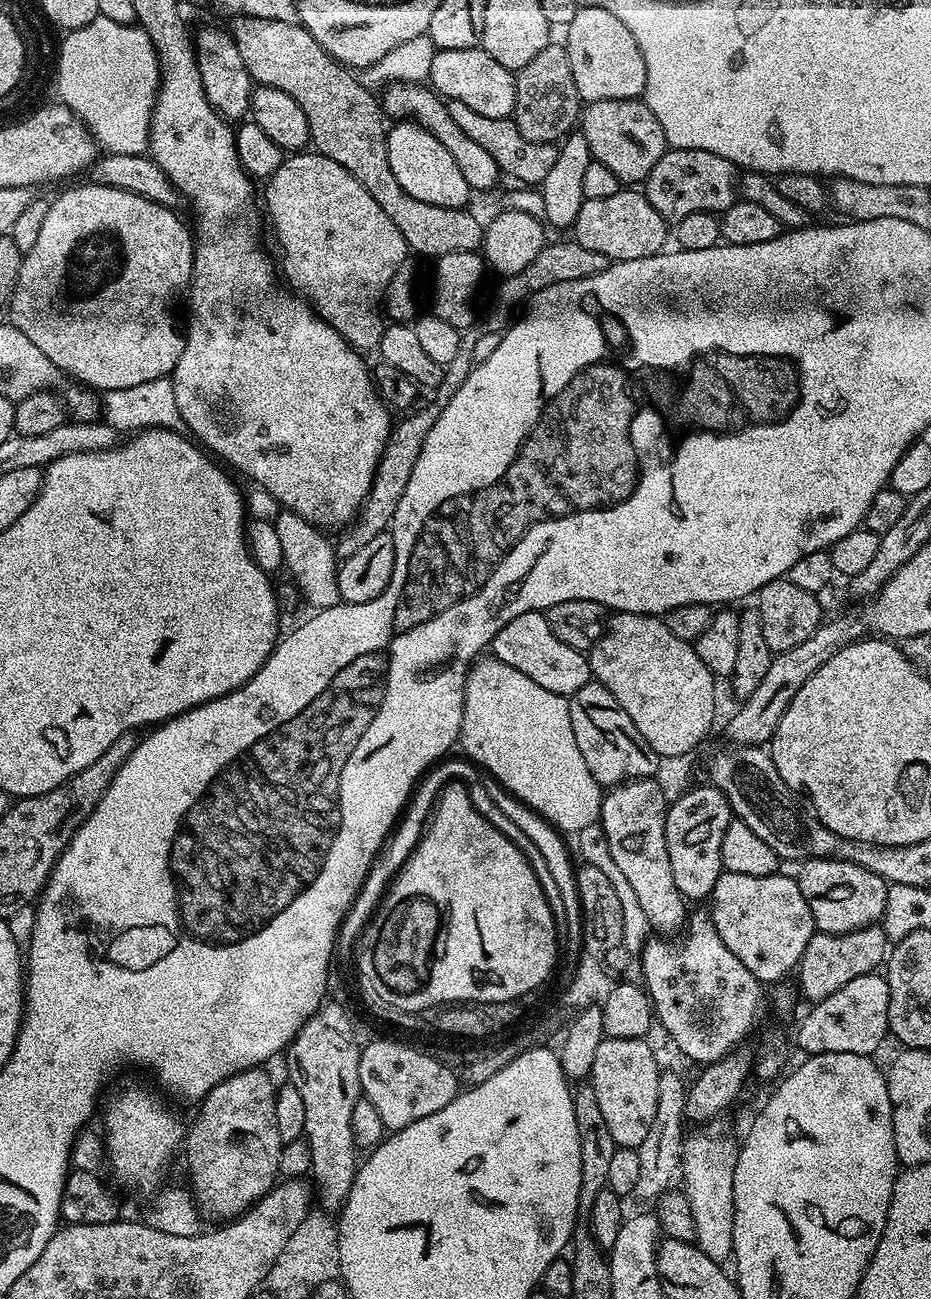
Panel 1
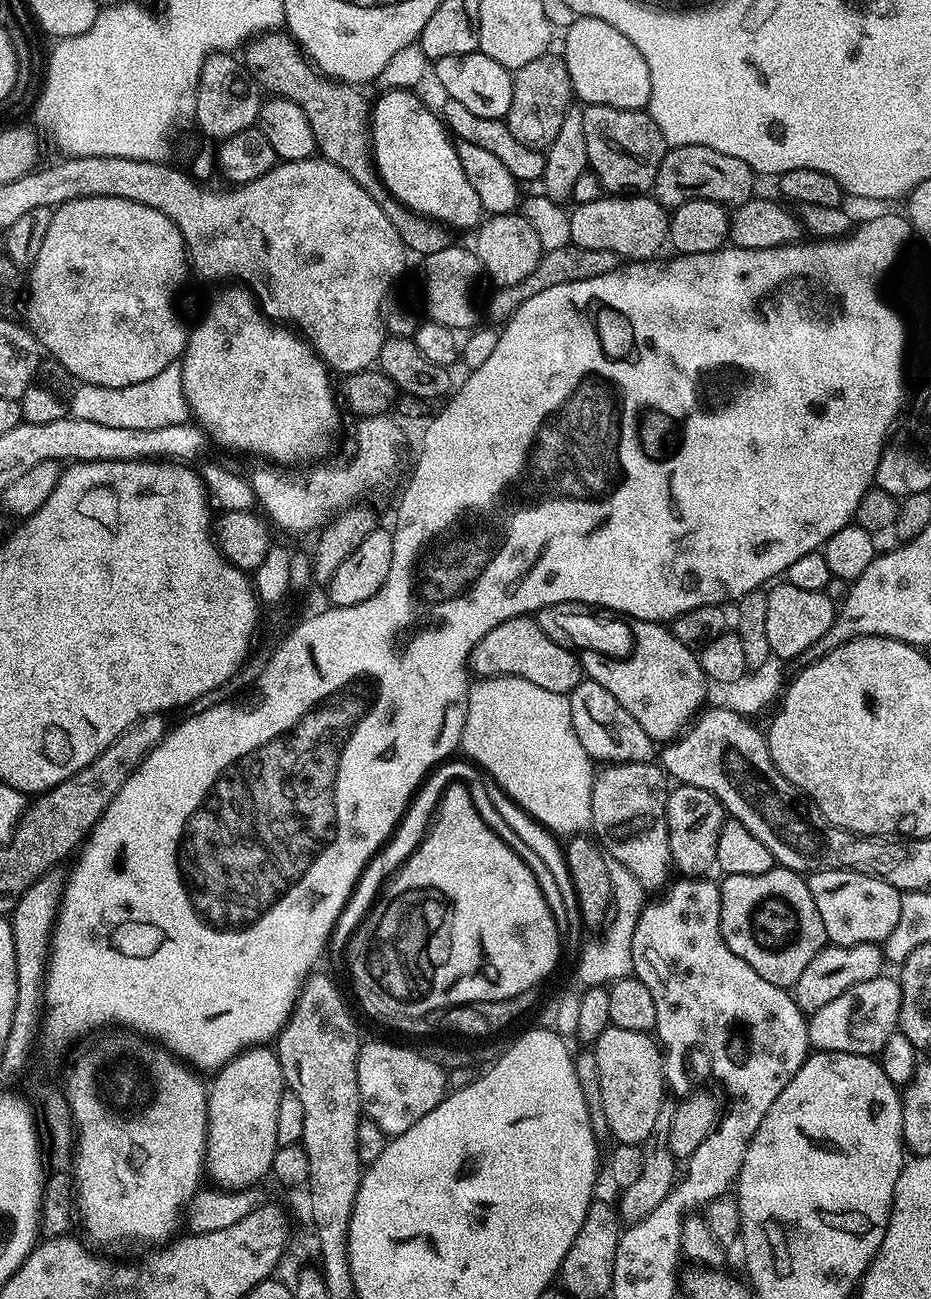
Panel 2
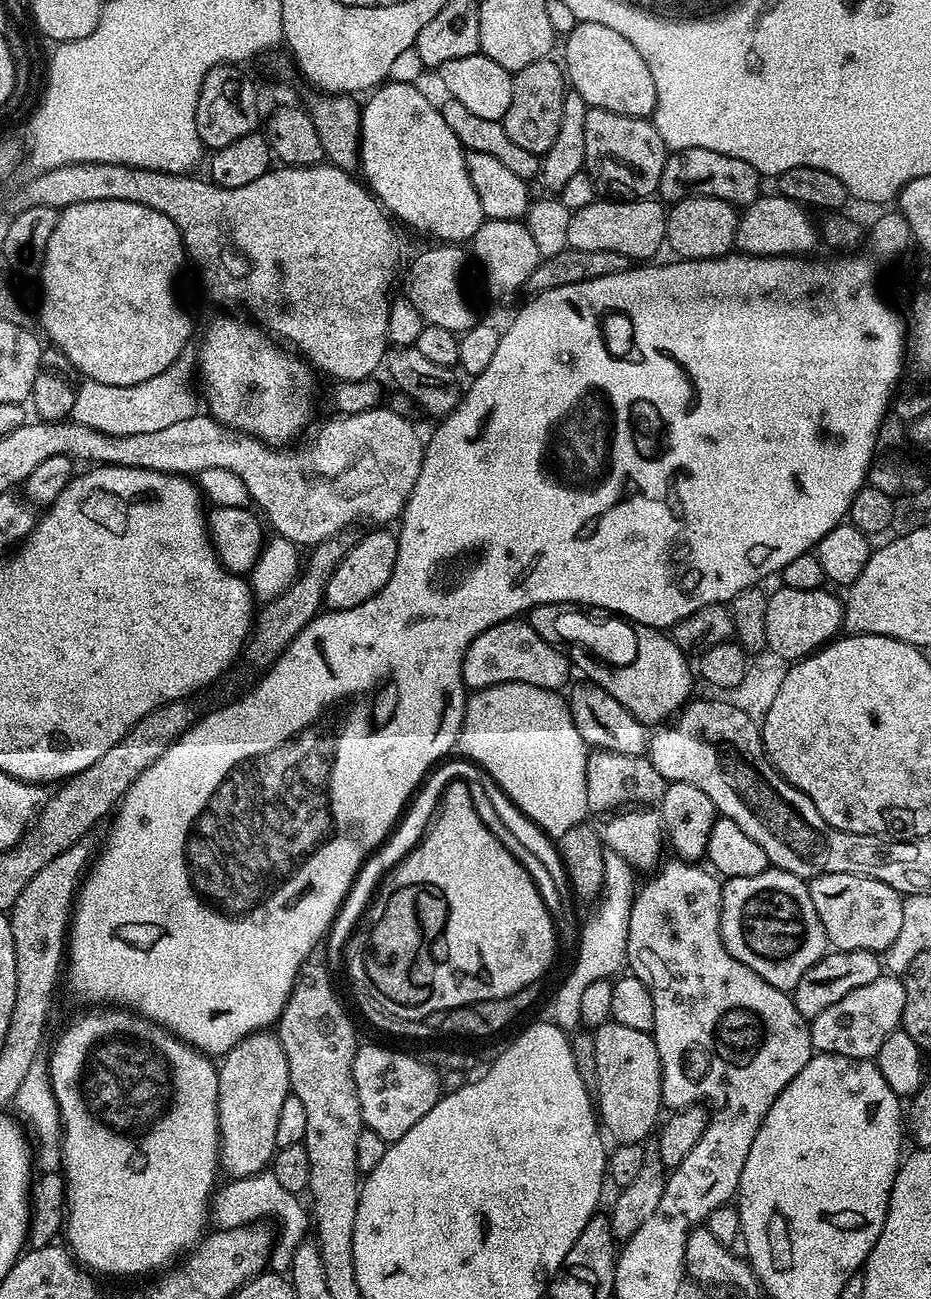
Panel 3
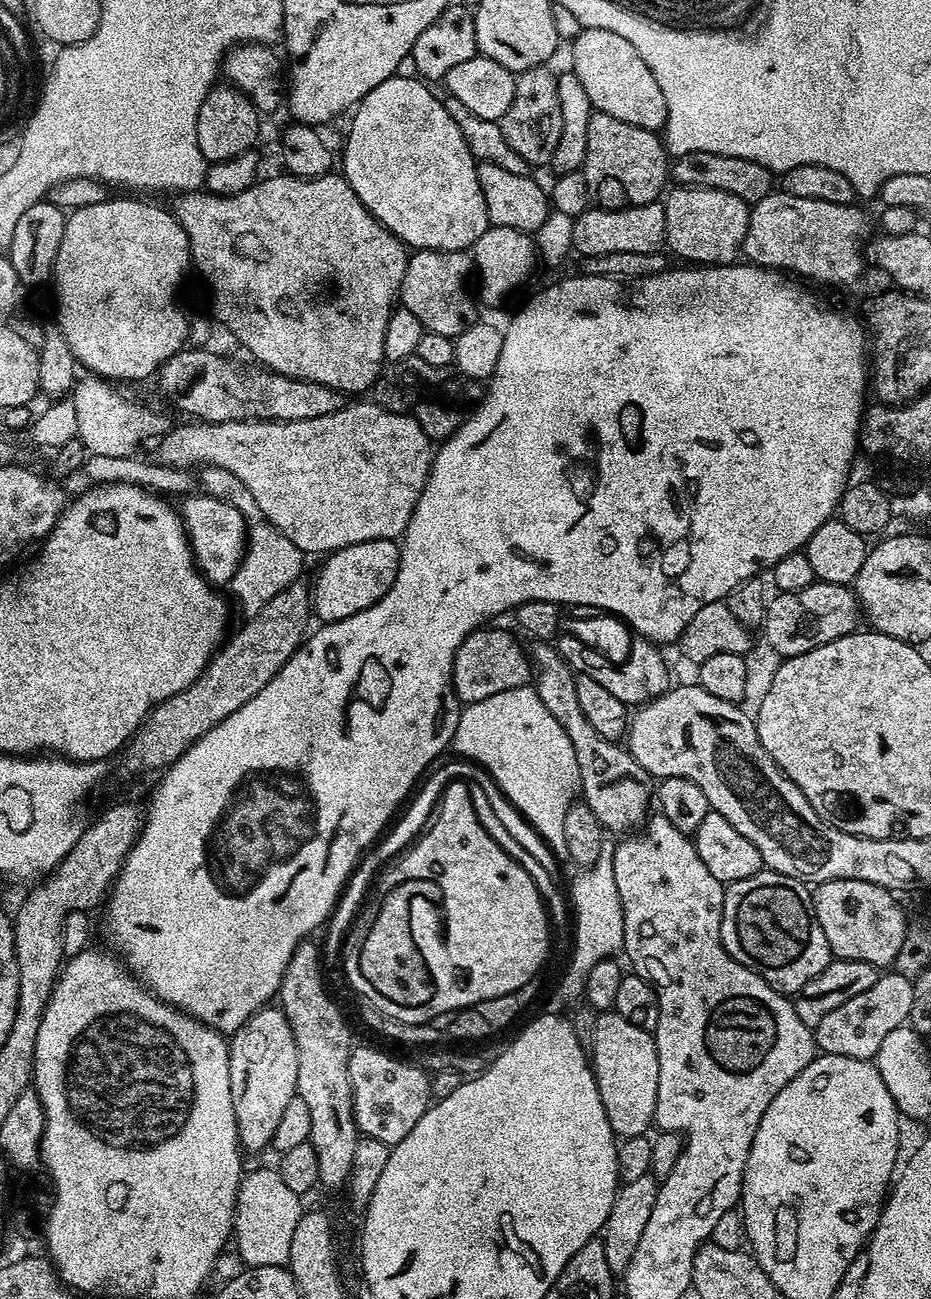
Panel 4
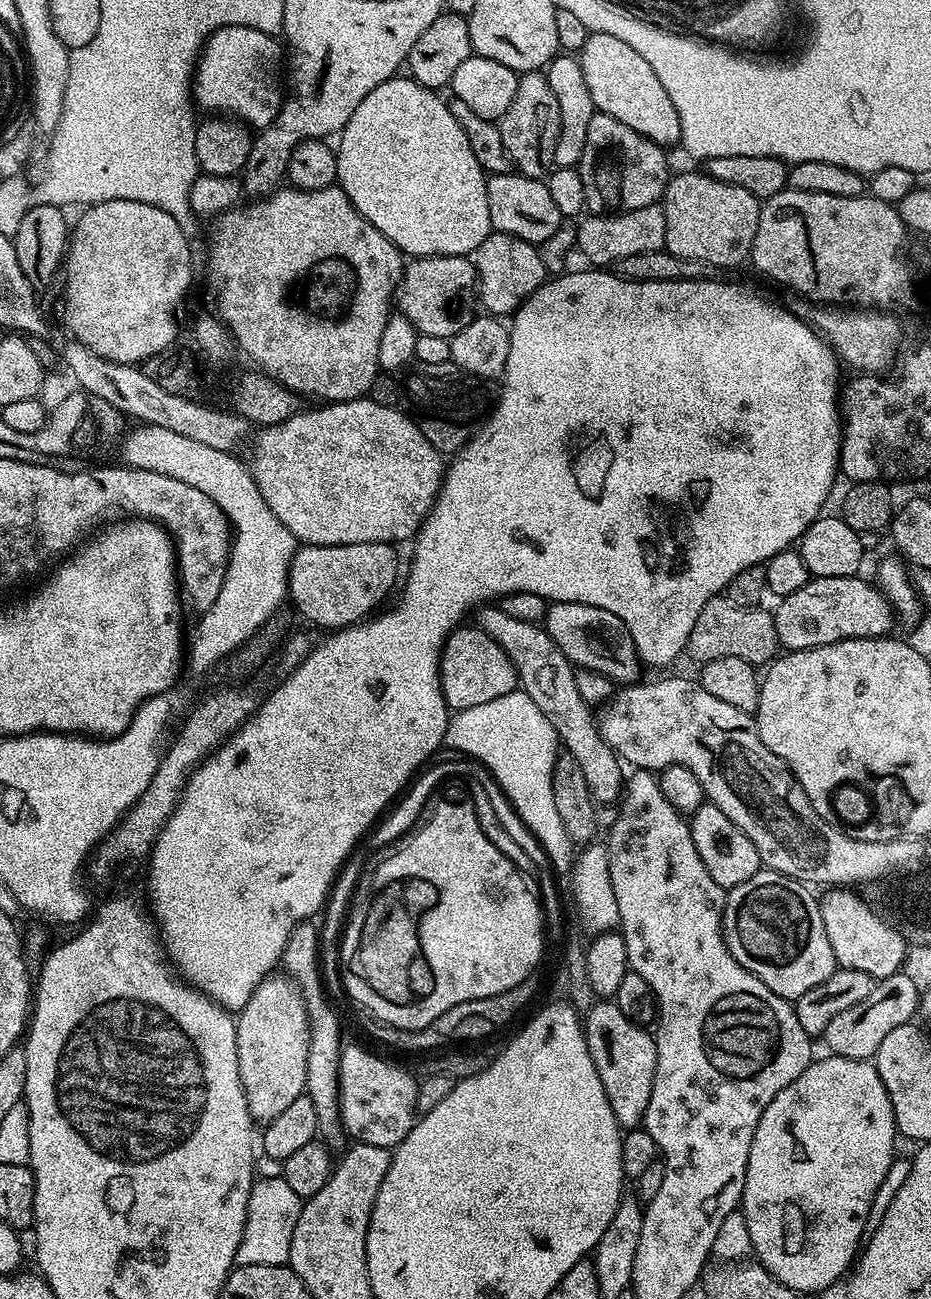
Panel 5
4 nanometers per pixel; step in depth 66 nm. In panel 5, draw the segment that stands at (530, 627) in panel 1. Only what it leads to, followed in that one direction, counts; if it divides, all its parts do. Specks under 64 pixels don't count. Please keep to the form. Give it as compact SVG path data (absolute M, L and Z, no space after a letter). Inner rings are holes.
M457 627L456 631L450 633L444 644L444 653L440 655L440 685L449 709L452 710L482 706L482 702L491 702L494 698L502 698L502 694L510 694L518 684L516 667L513 666L506 650L502 650L502 646L498 642L494 642L494 638L490 638L490 634L486 634L481 628L464 627Z

